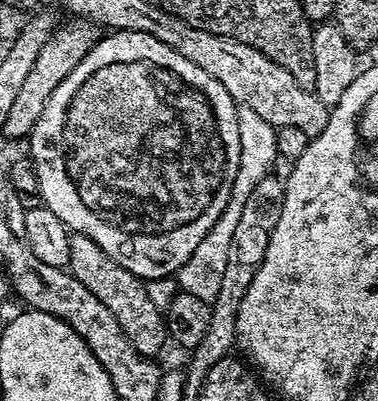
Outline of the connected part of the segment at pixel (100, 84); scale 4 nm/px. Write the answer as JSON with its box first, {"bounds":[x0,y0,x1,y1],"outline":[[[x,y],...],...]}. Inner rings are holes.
{"bounds":[32,63,215,279],"outline":[[[141,63],[100,67],[77,90],[73,89],[73,76],[67,74],[67,78],[55,86],[54,96],[60,106],[47,114],[47,124],[37,124],[43,128],[32,131],[45,139],[43,145],[47,152],[57,154],[78,203],[95,216],[95,220],[107,226],[103,242],[97,245],[105,252],[108,248],[127,249],[125,269],[133,276],[144,279],[154,275],[172,277],[185,265],[187,258],[195,254],[195,246],[203,242],[215,218],[213,214],[201,217],[190,228],[173,232],[167,238],[133,241],[133,236],[129,236],[129,244],[121,244],[125,232],[153,232],[157,220],[161,220],[161,208],[165,208],[161,200],[149,204],[149,196],[141,196],[141,204],[137,204],[137,196],[129,192],[129,188],[133,188],[133,156],[137,156],[141,132],[153,124],[153,112],[157,112],[157,100],[153,100],[153,88],[149,88],[149,80],[145,80],[145,68],[141,68]],[[145,261],[150,268],[145,269]]]}

